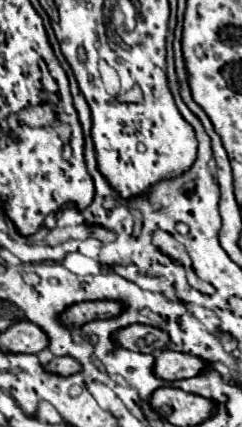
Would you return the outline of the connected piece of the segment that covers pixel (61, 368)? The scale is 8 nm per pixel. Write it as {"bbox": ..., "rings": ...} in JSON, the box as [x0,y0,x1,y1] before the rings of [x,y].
{"bbox":[46,356,82,376],"rings":[[[62,356],[62,358],[54,358],[52,362],[46,364],[46,370],[50,372],[56,372],[56,374],[62,374],[62,376],[72,376],[76,372],[82,370],[80,362],[74,360],[72,356]]]}

